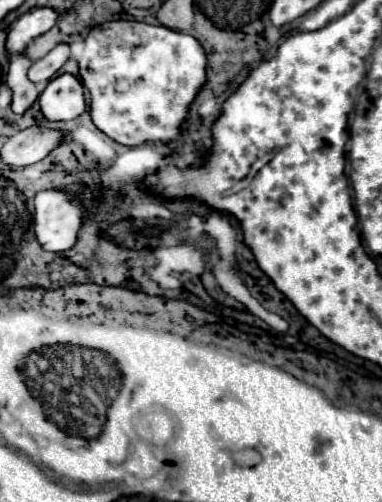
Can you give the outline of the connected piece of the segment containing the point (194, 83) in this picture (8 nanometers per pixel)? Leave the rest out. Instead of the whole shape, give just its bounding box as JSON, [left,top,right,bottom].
[79,21,205,147]

